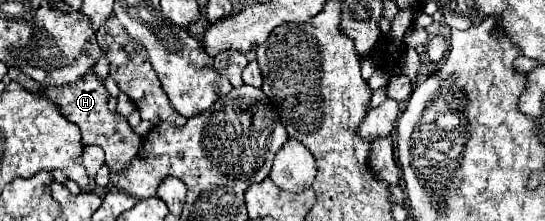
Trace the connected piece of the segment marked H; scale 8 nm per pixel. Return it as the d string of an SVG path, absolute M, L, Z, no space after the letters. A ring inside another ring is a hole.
M88 69L88 73L84 73L84 77L80 77L80 81L74 81L74 83L62 85L62 87L42 87L40 91L48 99L52 99L52 103L58 105L60 113L64 113L64 117L68 121L72 121L80 127L84 145L98 145L104 149L106 165L110 171L120 171L120 169L128 167L128 163L140 149L142 139L130 129L130 125L124 117L112 115L108 111L108 91L104 87L104 81L96 77L94 69Z

